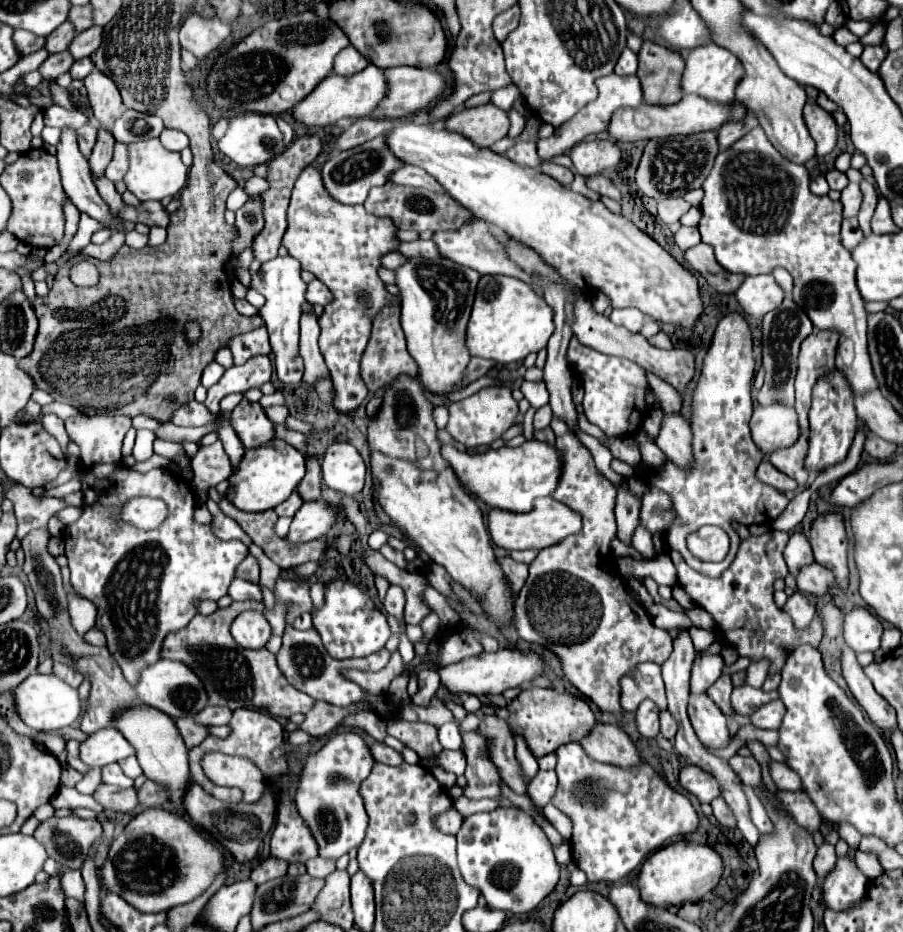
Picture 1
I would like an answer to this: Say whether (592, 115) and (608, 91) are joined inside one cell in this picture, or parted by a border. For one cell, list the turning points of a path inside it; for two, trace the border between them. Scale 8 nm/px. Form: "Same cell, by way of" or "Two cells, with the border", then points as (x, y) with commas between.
Same cell, by way of (599, 103)

